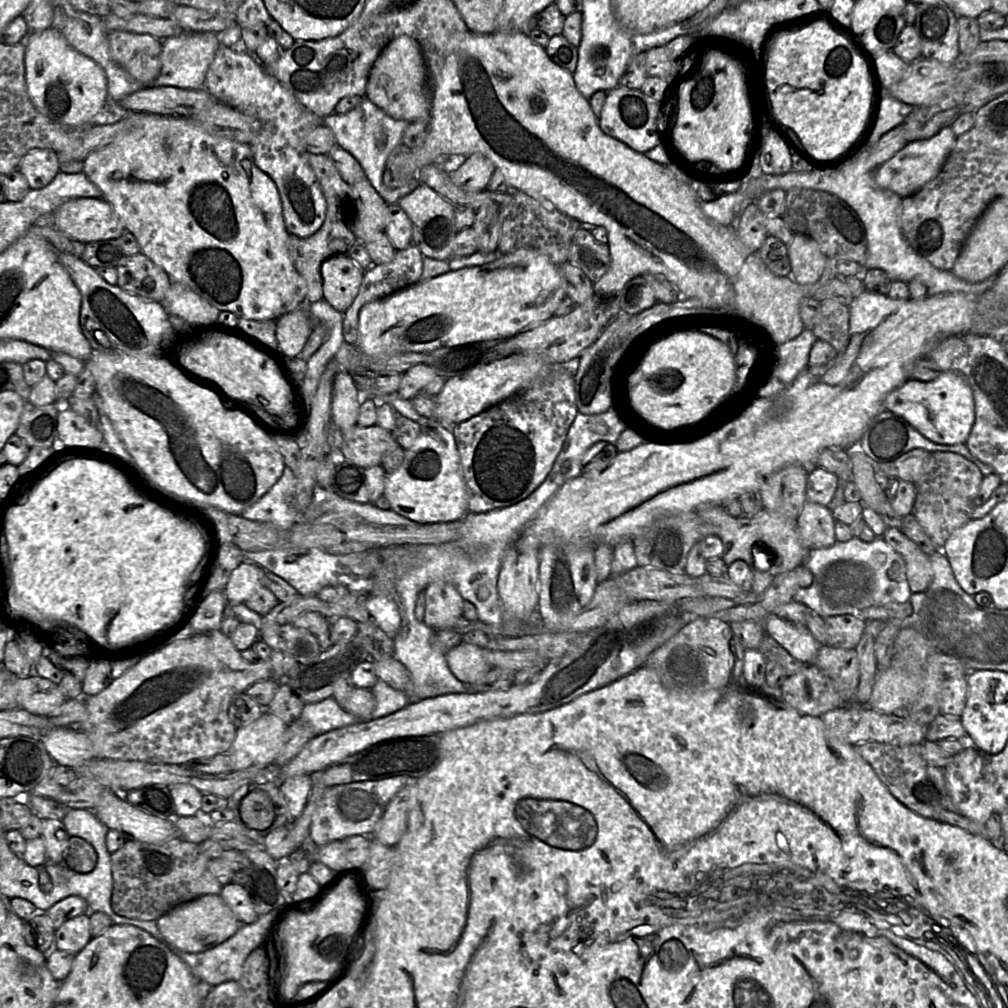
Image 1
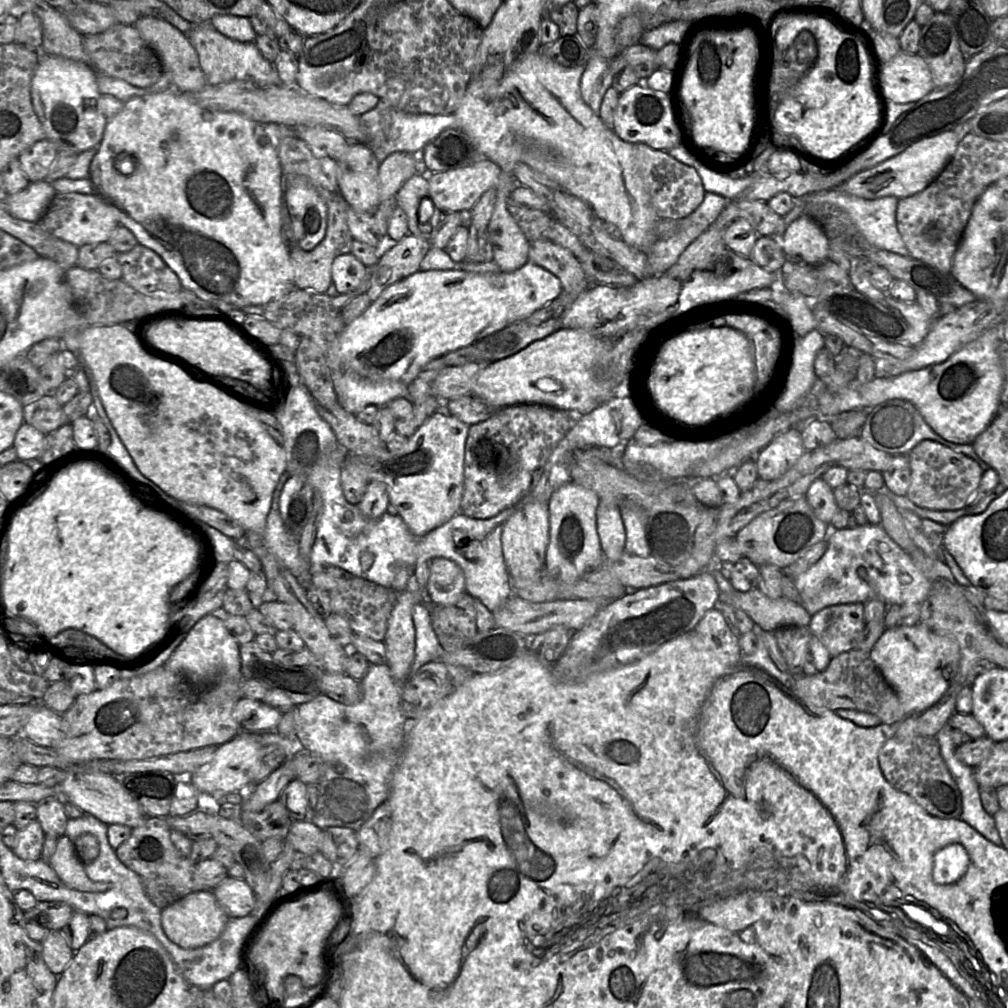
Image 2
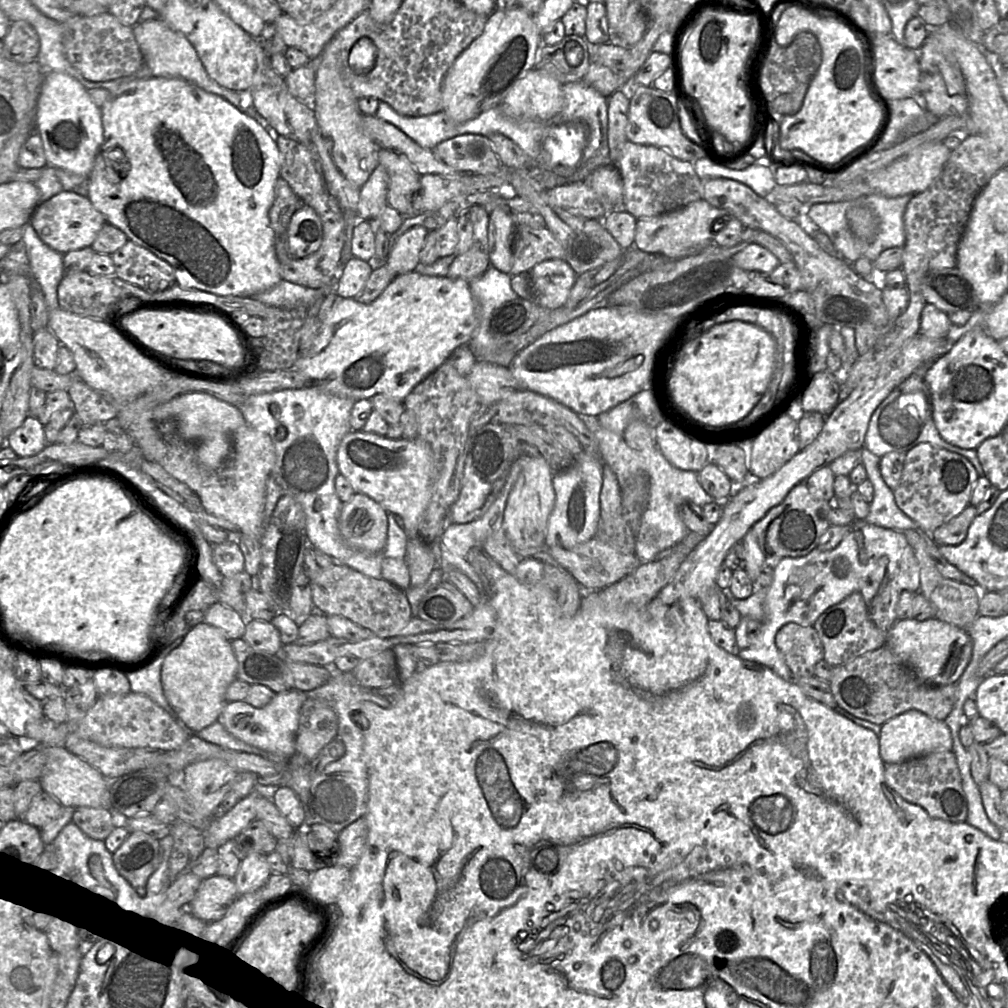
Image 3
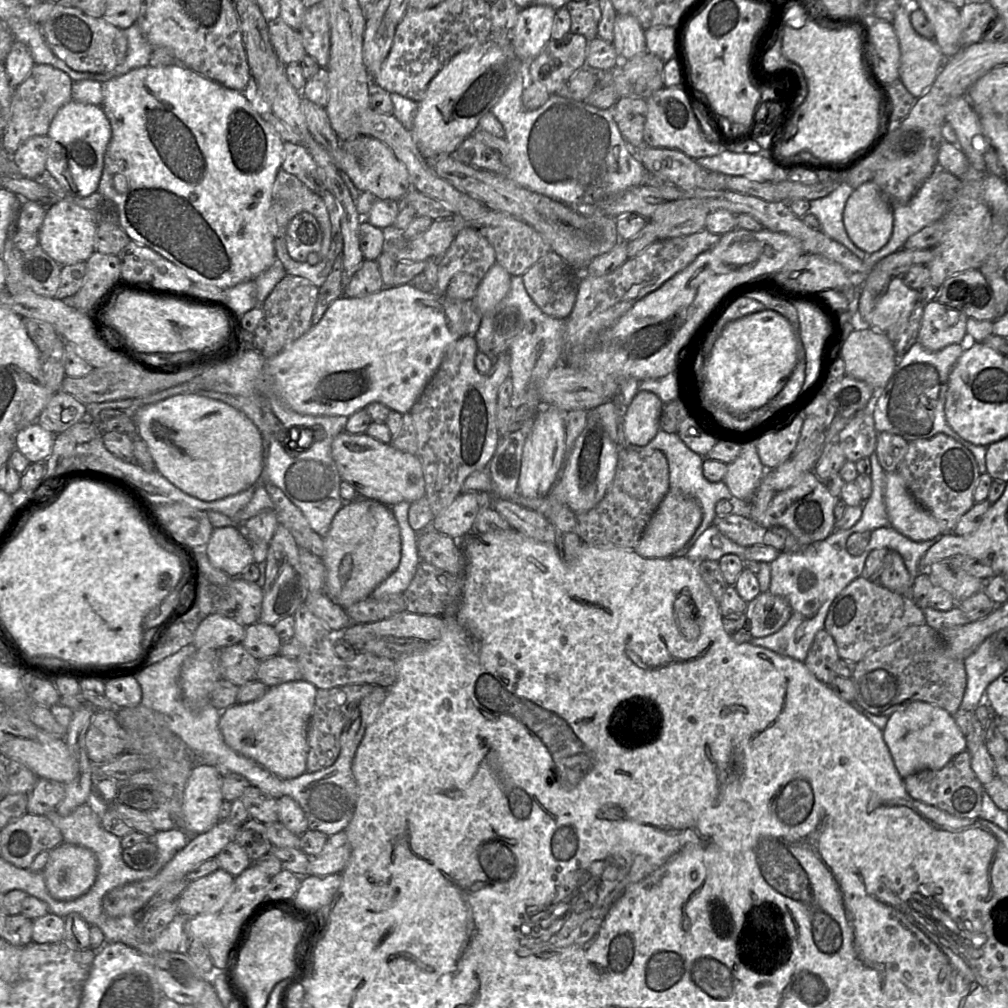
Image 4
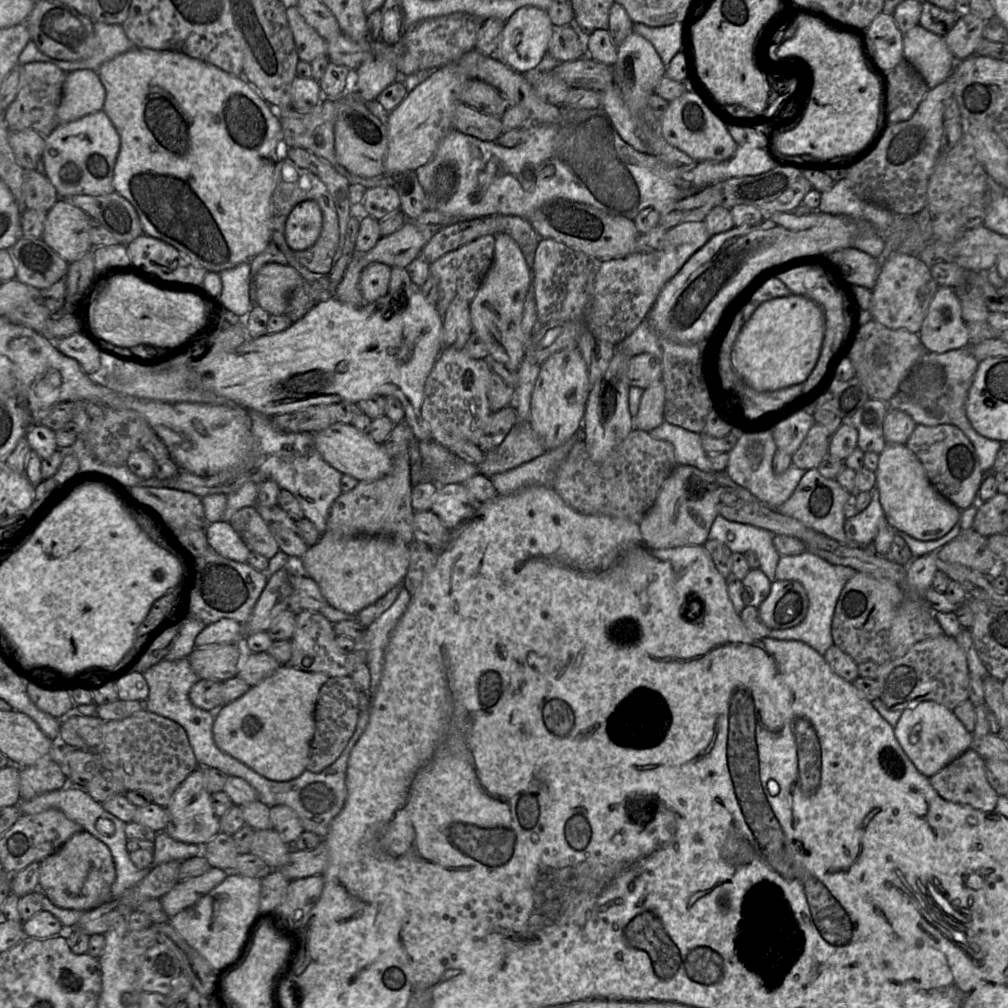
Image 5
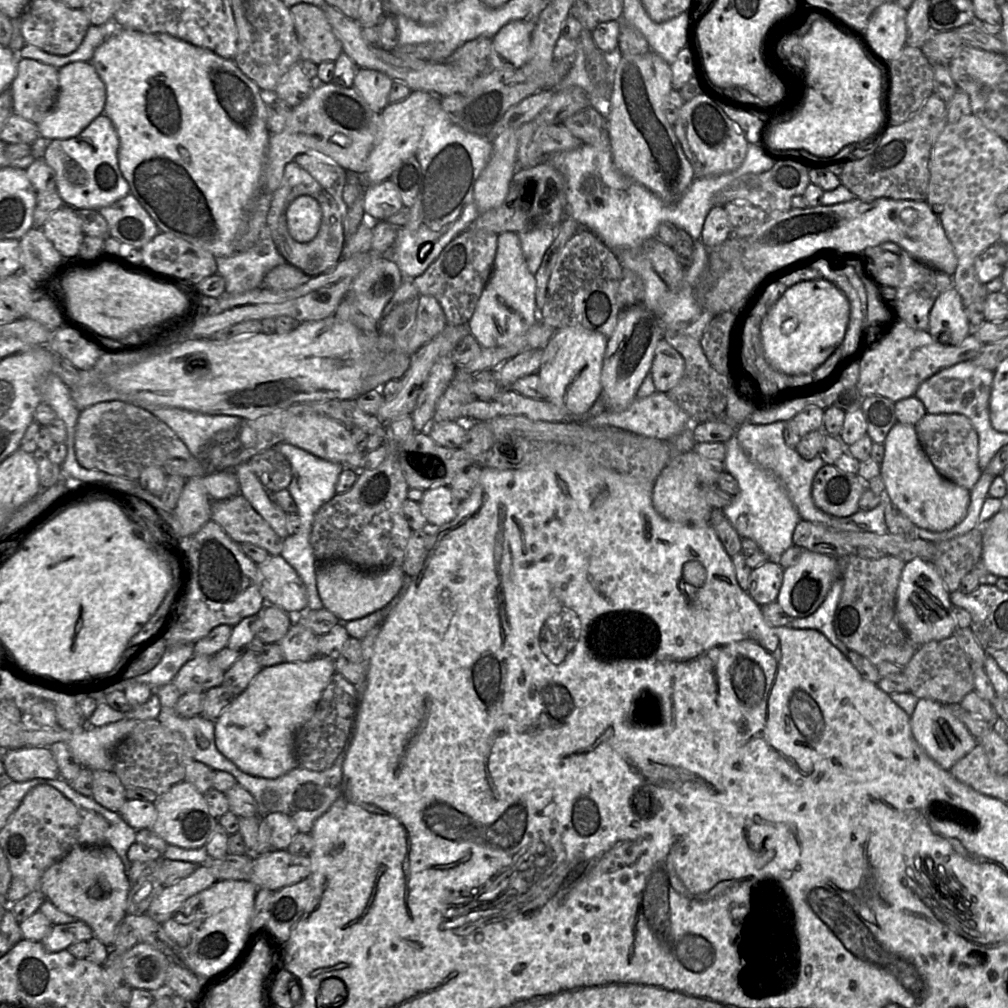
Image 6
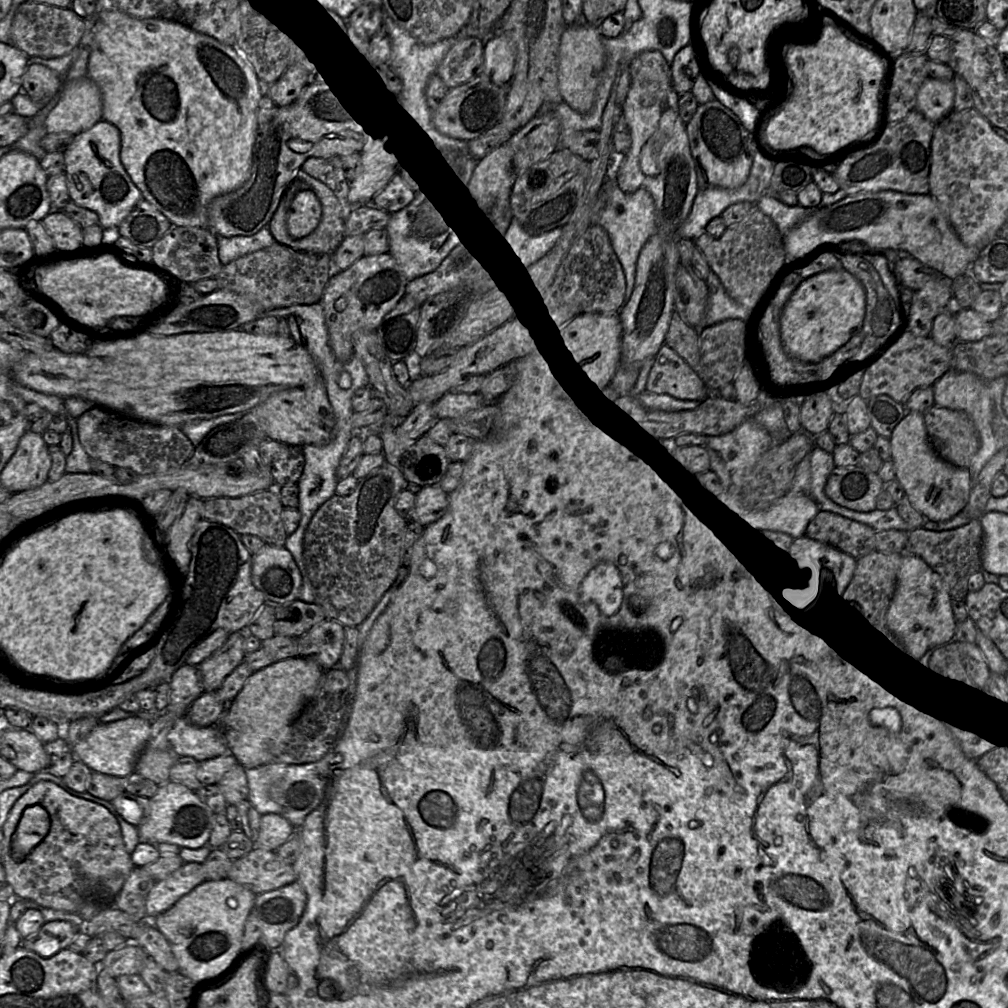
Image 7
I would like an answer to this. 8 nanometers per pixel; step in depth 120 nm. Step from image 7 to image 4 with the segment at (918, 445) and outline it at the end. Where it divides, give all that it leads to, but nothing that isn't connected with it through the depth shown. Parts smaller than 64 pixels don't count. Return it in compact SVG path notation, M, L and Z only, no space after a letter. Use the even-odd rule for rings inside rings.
M899 471L885 473L885 478L884 502L890 526L916 542L941 536L939 521L914 499Z

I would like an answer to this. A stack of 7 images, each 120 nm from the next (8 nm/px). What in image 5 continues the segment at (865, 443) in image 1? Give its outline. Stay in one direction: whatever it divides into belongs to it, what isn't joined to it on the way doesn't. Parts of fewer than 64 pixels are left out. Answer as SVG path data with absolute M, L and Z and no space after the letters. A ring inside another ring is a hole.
M968 347L936 354L926 352L907 371L895 395L886 402L888 409L901 410L917 425L937 426L949 424L959 428L972 443L981 471L992 470L996 455L1002 443L985 438L971 426L966 415L966 401L979 361Z

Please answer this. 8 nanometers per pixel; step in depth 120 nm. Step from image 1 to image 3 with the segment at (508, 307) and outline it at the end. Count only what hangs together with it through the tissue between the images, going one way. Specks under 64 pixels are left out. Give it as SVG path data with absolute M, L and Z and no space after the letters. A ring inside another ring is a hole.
M563 259L543 261L533 267L528 275L533 300L546 309L555 309L567 303L578 276ZM412 271L396 276L369 304L357 302L354 298L338 298L326 315L313 345L298 356L291 368L309 378L308 387L317 387L335 396L358 401L384 394L404 401L414 387L440 367L453 351L472 340L478 322L478 306L469 282Z

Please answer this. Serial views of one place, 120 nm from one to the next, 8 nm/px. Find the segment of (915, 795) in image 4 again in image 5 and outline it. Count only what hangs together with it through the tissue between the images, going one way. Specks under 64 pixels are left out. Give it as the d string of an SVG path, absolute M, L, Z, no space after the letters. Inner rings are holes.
M969 748L929 778L932 787L946 801L971 806L984 812L994 811L998 794L991 787L985 772L985 760Z

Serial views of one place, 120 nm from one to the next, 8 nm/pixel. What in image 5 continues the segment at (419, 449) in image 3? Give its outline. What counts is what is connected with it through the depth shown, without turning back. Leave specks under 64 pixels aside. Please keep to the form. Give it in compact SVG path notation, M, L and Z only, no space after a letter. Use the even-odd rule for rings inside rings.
M336 423L314 433L315 445L323 459L343 475L350 475L358 481L372 481L387 475L392 468L392 458L386 453L383 445L373 441L369 434L357 430L352 424Z

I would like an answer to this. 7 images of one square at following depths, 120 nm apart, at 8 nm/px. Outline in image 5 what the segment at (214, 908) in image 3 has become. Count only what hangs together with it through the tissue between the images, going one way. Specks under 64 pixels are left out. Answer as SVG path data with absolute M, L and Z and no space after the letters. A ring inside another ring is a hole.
M211 867L201 876L178 882L172 890L160 898L164 912L169 917L173 917L187 907L194 905L204 895L221 884L228 873L226 870Z

